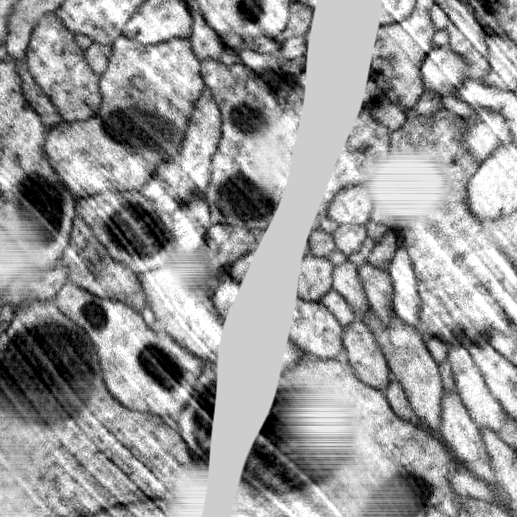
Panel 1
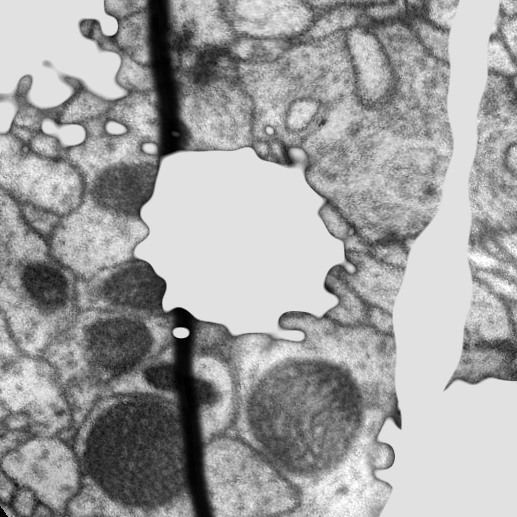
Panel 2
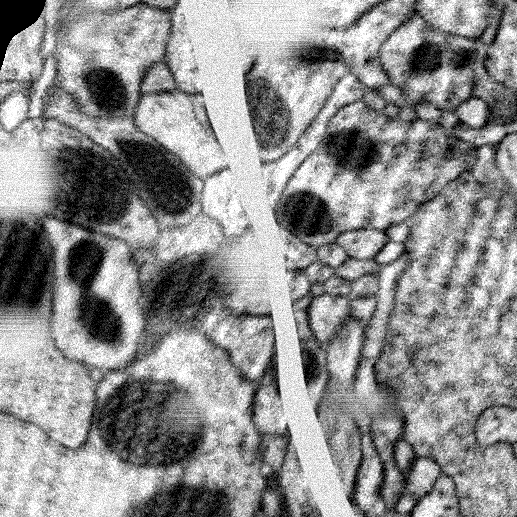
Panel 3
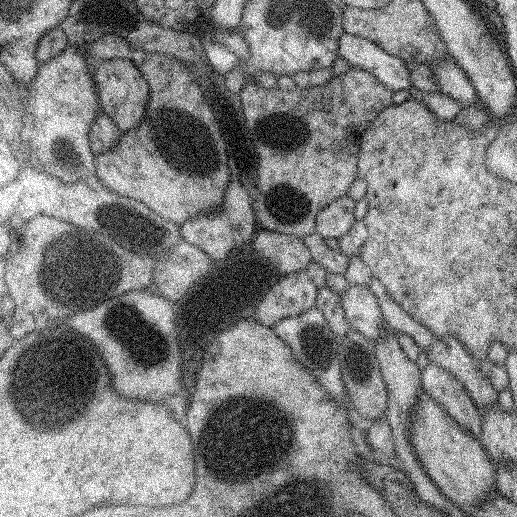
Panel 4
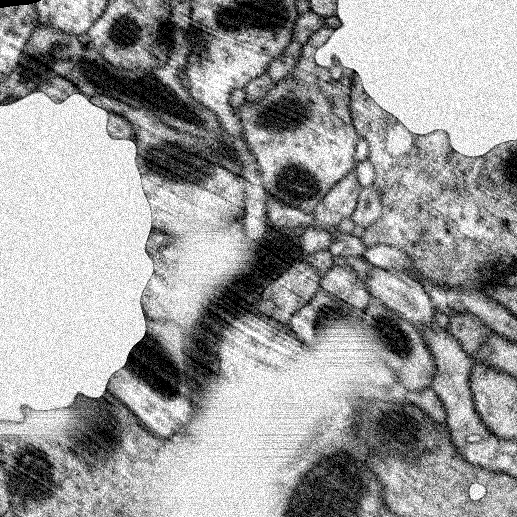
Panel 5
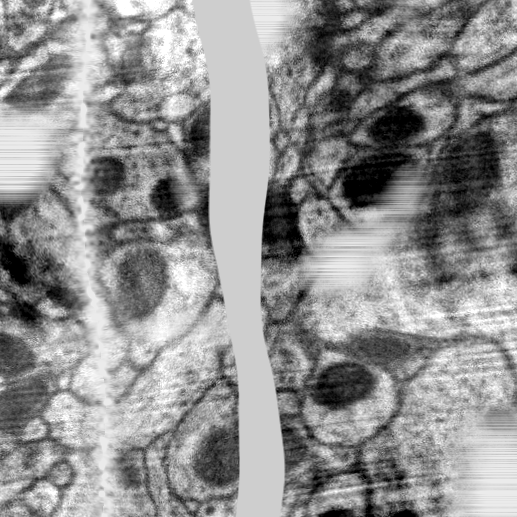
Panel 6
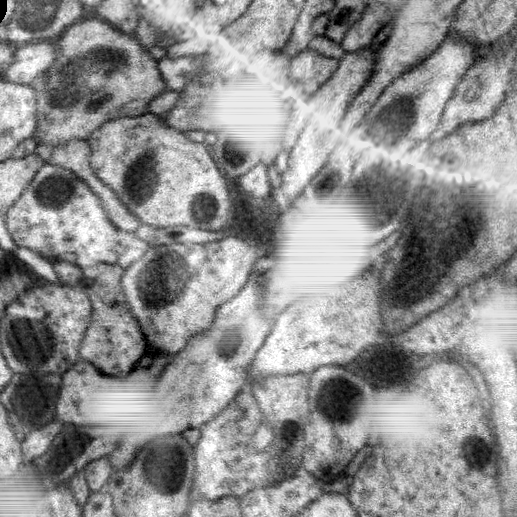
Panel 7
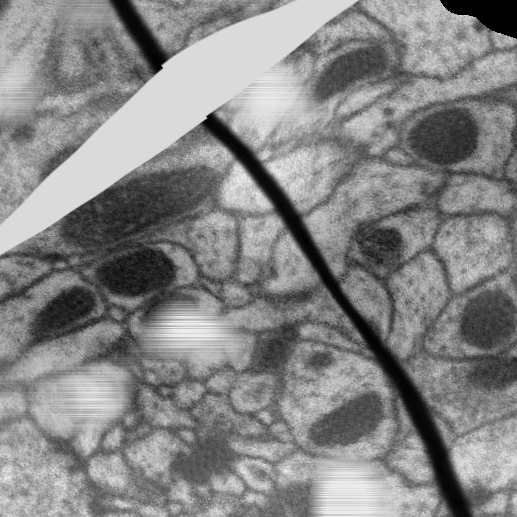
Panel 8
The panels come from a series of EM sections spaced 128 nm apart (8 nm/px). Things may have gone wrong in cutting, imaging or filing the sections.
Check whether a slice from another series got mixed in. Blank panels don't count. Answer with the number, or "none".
none

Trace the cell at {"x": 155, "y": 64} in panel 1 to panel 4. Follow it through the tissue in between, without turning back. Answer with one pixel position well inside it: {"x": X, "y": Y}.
{"x": 184, "y": 166}

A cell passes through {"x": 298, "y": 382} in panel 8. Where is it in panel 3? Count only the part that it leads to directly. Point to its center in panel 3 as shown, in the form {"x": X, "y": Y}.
{"x": 368, "y": 174}

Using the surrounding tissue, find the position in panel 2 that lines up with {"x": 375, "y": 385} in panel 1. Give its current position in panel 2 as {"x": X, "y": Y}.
{"x": 349, "y": 317}

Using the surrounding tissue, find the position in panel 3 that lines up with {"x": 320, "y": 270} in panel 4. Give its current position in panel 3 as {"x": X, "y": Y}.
{"x": 317, "y": 282}

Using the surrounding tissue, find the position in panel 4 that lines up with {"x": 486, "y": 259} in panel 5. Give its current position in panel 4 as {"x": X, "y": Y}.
{"x": 462, "y": 304}

